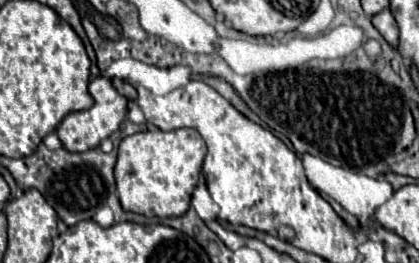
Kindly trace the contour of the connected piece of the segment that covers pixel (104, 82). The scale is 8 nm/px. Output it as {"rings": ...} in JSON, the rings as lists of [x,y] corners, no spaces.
{"rings":[[[97,76],[91,84],[89,84],[89,94],[93,94],[95,104],[89,110],[81,110],[81,112],[71,112],[67,114],[61,124],[57,126],[55,134],[59,136],[59,140],[63,142],[63,146],[71,152],[85,152],[91,148],[97,148],[99,142],[107,136],[111,136],[113,132],[119,130],[119,126],[125,120],[125,112],[127,112],[127,98],[121,96],[109,78],[105,76]]]}

